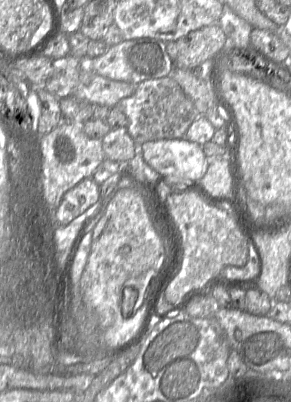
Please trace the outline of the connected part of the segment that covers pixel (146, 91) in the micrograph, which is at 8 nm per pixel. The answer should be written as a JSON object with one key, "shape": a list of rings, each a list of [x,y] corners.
{"shape":[[[171,75],[142,81],[136,85],[131,96],[123,98],[115,106],[126,115],[128,119],[127,131],[137,145],[160,139],[182,139],[185,137],[190,125],[200,116],[193,101]]]}

